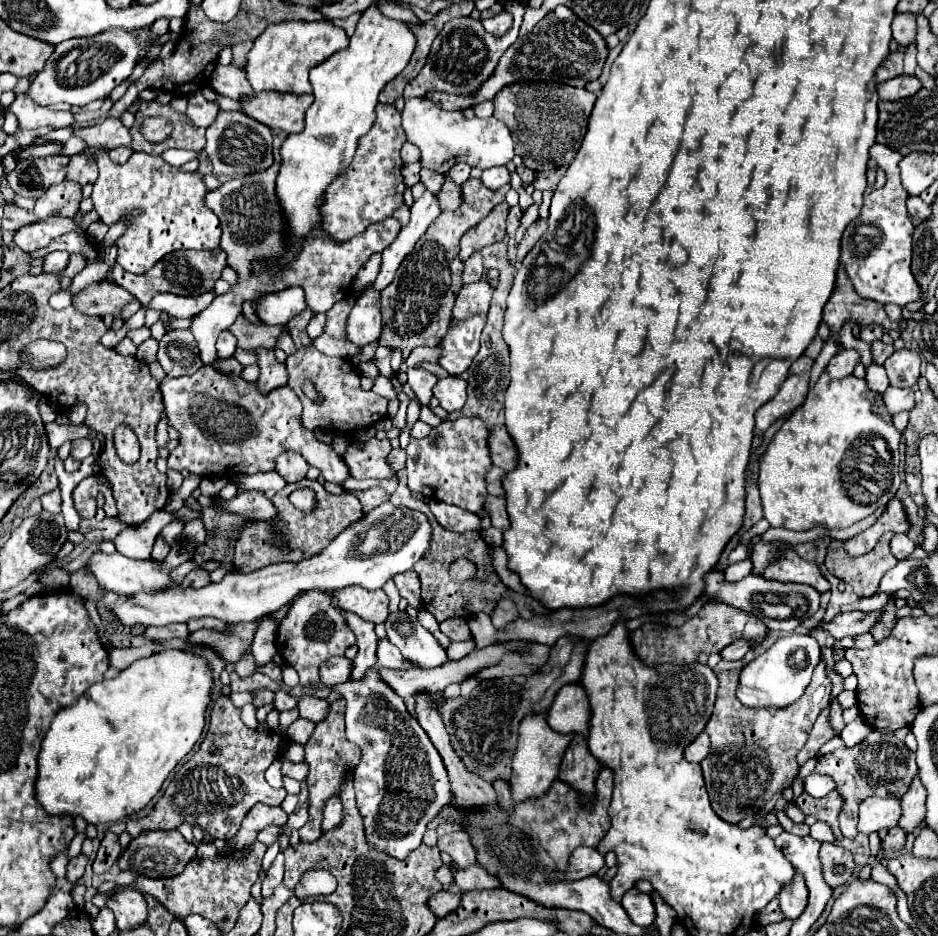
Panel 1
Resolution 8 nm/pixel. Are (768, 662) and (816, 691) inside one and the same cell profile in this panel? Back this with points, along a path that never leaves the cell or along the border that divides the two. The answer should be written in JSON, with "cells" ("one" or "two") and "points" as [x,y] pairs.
{"cells":"two","points":[[765,707],[782,708],[793,704],[793,702],[796,702],[803,696],[809,682],[811,682],[815,666],[820,662],[820,658]]}

